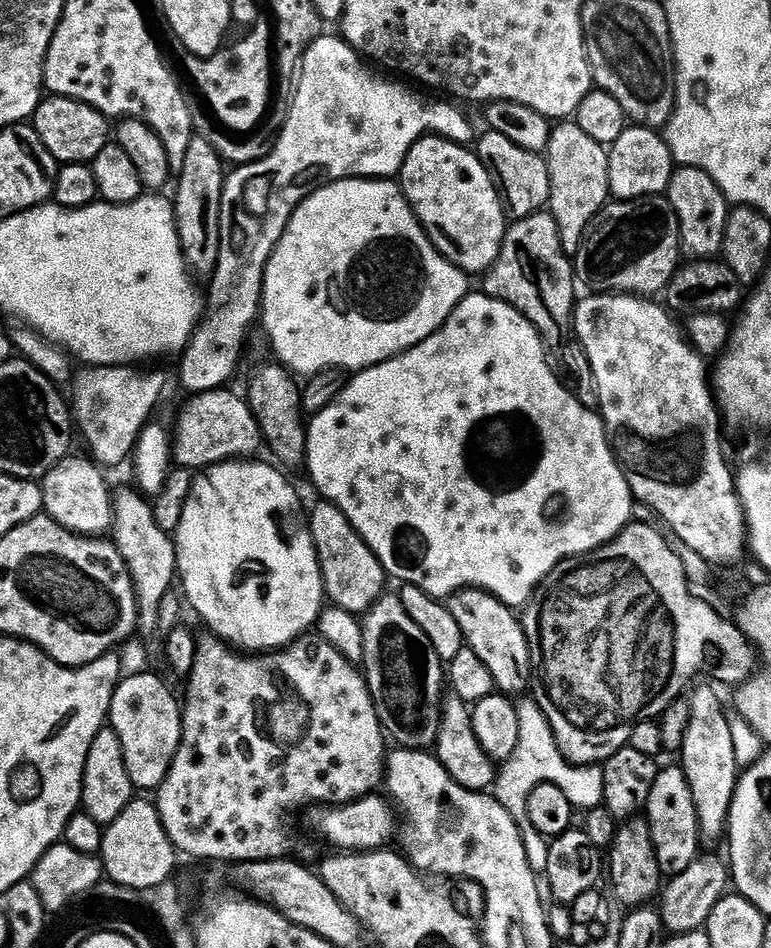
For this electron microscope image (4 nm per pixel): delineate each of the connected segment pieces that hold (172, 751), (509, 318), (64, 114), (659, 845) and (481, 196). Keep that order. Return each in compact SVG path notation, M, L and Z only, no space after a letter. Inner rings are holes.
M140 670L135 674L128 674L130 676L117 686L116 693L112 696L112 705L107 705L106 716L110 721L110 726L122 742L126 770L130 774L133 785L137 789L155 790L165 779L162 772L168 772L166 762L172 762L182 743L182 738L174 738L174 736L182 736L182 708L174 708L176 700L170 700L173 689L169 685L164 685L150 671ZM162 720L164 720L164 754L160 758L160 754L152 754L152 744L150 744L152 732L150 730L154 728L156 732ZM168 744L172 744L172 748L166 748Z
M472 290L456 305L451 317L437 331L419 344L413 344L408 351L393 356L391 360L381 360L372 368L357 371L353 375L356 377L353 380L351 377L336 397L311 417L306 428L306 472L312 475L317 490L324 495L321 497L346 514L352 529L365 540L368 549L379 558L391 579L393 576L400 580L401 585L412 584L437 598L451 597L466 588L479 588L482 592L497 596L509 608L520 610L537 584L539 587L549 573L559 569L567 556L584 556L592 551L595 553L619 536L633 519L631 508L634 507L634 491L628 485L629 477L620 469L607 444L602 420L593 409L591 412L584 408L582 401L575 400L580 398L567 387L564 389L560 385L544 352L546 348L536 327L521 312L498 298L485 296L483 291ZM566 500L572 512L568 512L568 520L560 522L566 512Z
M64 96L41 99L30 121L36 127L39 143L52 155L53 161L65 164L88 164L110 143L110 120L97 108Z
M665 765L659 769L644 807L645 814L644 820L650 830L656 858L663 871L668 872L671 869L670 871L674 872L695 863L699 855L699 820L693 794L681 765L668 767Z
M425 134L413 144L412 149L404 157L404 165L398 173L398 183L404 197L408 199L408 205L423 224L424 231L428 233L437 251L451 264L459 266L465 274L483 274L496 261L504 244L506 208L492 173L475 151L467 152L468 150L465 145L455 144L453 140L445 137Z

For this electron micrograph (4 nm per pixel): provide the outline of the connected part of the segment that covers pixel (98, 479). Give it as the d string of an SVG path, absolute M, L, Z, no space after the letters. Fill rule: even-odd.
M73 455L62 460L44 473L42 487L44 489L43 511L57 520L63 528L74 526L74 532L81 530L98 530L107 533L114 524L114 500L108 494L108 484L104 481L102 468L91 459Z

